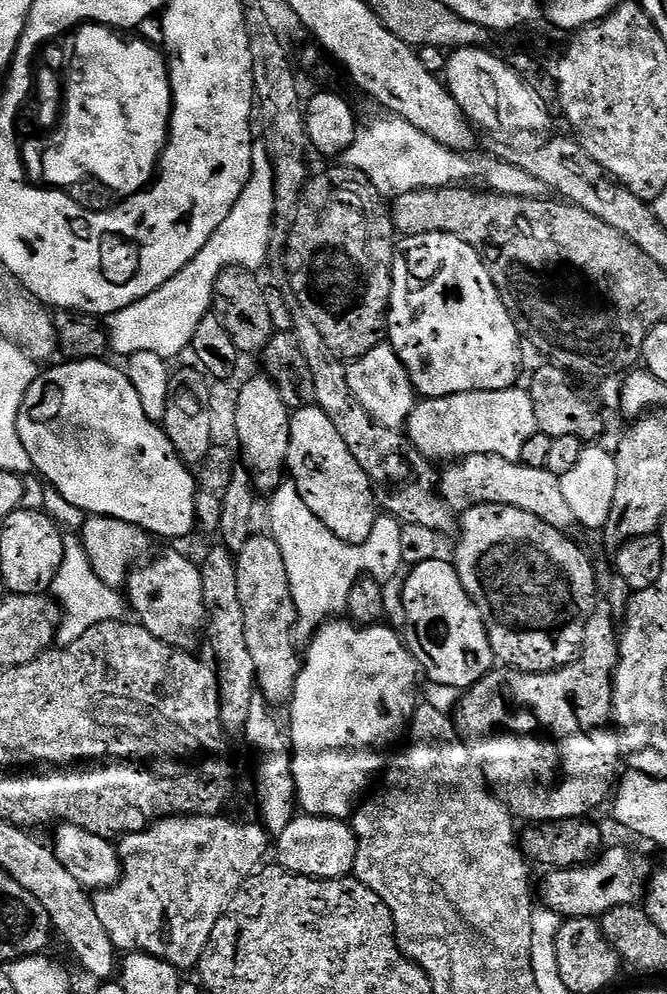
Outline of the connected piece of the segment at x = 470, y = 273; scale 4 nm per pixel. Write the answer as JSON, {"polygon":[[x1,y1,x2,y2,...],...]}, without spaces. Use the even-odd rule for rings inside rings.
{"polygon":[[418,234,417,236,405,236,397,243,394,262,392,263,392,297,388,307,388,331,387,343,392,345,398,354,402,366,406,366,406,374,410,378,412,387,421,397,453,396,454,394,466,394,467,392,493,392,494,390,506,390,517,383,516,375,520,372,520,344,522,337,516,329,516,324,510,318,486,266,480,255,462,238,454,238,450,234]]}

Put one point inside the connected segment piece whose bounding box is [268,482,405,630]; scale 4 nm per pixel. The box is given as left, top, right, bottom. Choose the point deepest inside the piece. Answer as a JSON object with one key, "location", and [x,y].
{"location":[322,569]}

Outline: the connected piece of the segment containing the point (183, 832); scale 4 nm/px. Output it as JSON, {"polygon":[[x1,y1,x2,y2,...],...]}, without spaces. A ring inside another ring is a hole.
{"polygon":[[224,814,218,816,168,816,164,820,153,822,146,830,125,836,119,841,118,851,122,869,120,880,113,888,99,889,92,896,92,905,94,910,98,910,98,918,102,921,102,927,106,930,106,934,110,934,110,942,114,942,114,946,121,953,145,952,181,970,187,970,187,968,195,969,199,965,202,954,210,942,210,934,214,930,218,918,222,918,222,914,228,909,229,902,236,896,236,892,245,881,255,875,255,872,261,867,262,858,267,850,269,853,272,846,270,834,262,824,255,821,253,823,236,822,227,820,226,817,227,815]]}

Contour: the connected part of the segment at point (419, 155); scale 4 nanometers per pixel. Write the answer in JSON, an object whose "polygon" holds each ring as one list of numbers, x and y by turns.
{"polygon":[[392,116,388,120,376,120,368,129,357,135,356,141,348,147,346,164,356,168,379,192,399,194,418,190,419,188,446,188,453,182,468,182,471,176,480,176,484,172,484,180,489,189,506,196,525,196,531,200,544,198,550,189,538,178,521,170,515,163,499,164,496,160,471,160,471,155,462,152,451,152,434,138,422,134,410,122,401,116]]}

